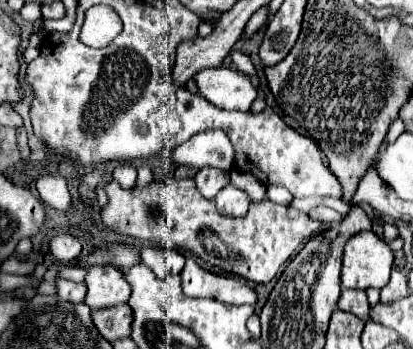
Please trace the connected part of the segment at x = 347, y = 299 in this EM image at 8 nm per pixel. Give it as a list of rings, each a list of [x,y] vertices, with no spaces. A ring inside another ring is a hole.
[[[343,289],[337,307],[341,311],[349,311],[355,313],[361,319],[369,317],[369,303],[367,303],[367,295],[365,291],[357,291],[357,289]]]

